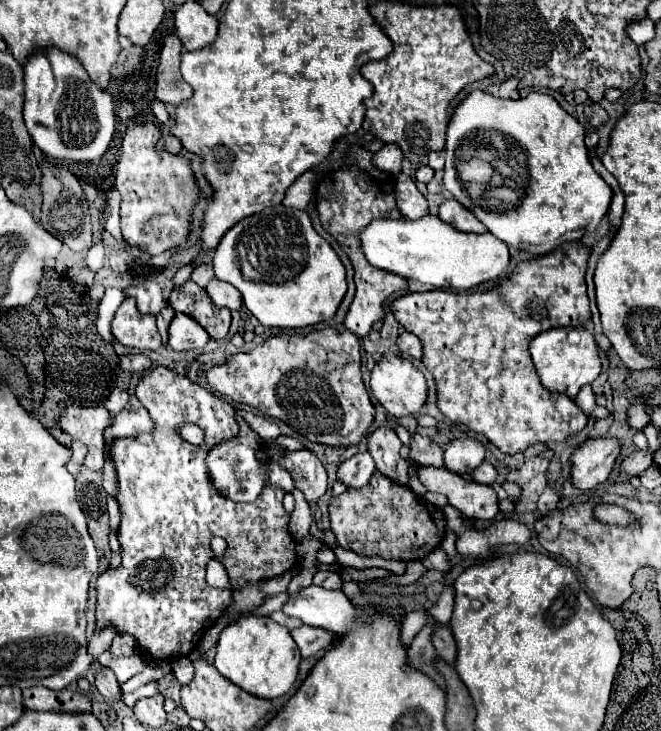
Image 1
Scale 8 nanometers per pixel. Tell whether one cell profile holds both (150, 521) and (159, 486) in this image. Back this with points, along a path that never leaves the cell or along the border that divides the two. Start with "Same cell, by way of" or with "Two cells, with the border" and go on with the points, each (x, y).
Same cell, by way of (153, 504)

